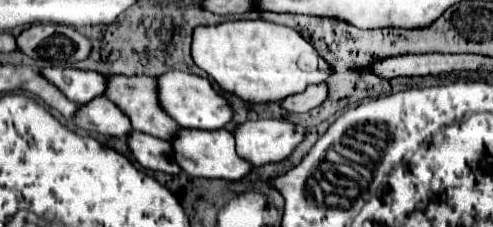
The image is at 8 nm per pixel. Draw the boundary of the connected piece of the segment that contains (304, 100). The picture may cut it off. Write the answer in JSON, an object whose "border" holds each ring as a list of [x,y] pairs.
{"border":[[[326,83],[324,85],[310,85],[304,93],[290,95],[280,105],[288,113],[304,113],[304,111],[310,111],[310,109],[318,107],[326,99],[326,95],[328,95]]]}

